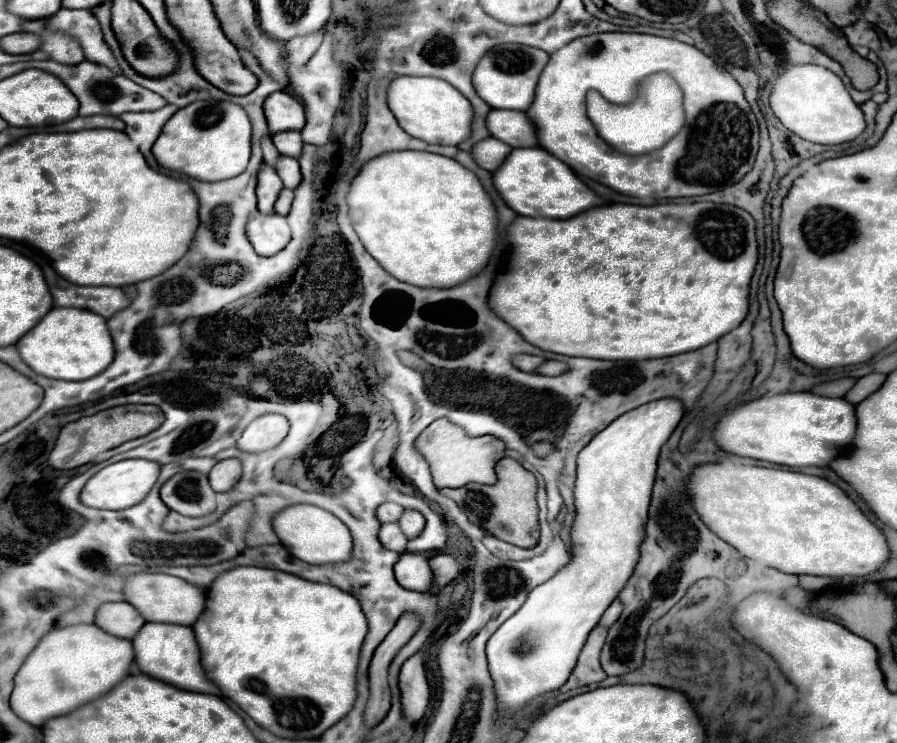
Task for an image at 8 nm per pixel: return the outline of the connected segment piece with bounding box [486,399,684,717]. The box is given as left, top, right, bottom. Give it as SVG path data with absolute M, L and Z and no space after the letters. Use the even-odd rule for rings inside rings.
M658 399L624 413L580 451L578 479L574 489L576 519L572 525L572 561L562 567L552 579L536 587L528 595L526 603L500 625L500 629L490 637L486 645L488 671L496 689L496 703L500 705L498 717L508 717L514 711L526 707L532 699L548 691L556 691L566 683L588 633L596 627L602 613L616 599L634 571L638 561L638 545L644 539L644 525L648 519L648 503L658 467L658 455L682 417L684 403L680 399Z

